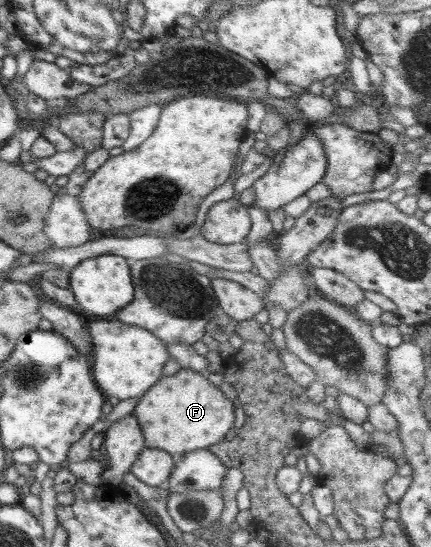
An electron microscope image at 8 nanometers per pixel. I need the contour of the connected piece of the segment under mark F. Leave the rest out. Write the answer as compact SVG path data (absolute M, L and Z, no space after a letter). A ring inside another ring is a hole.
M180 369L173 376L162 376L141 398L133 409L134 415L140 424L147 448L158 448L178 457L189 451L208 449L211 444L221 442L225 434L231 430L235 422L233 403L227 396L207 380L206 374L197 374L191 370Z

